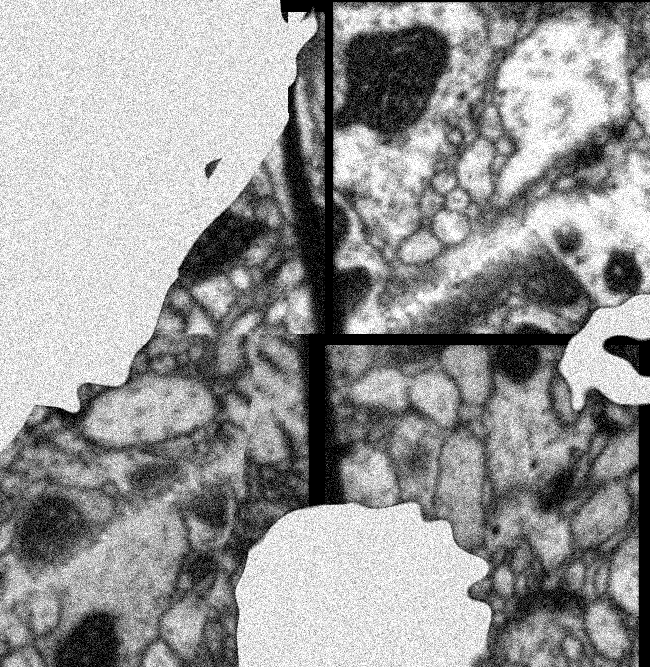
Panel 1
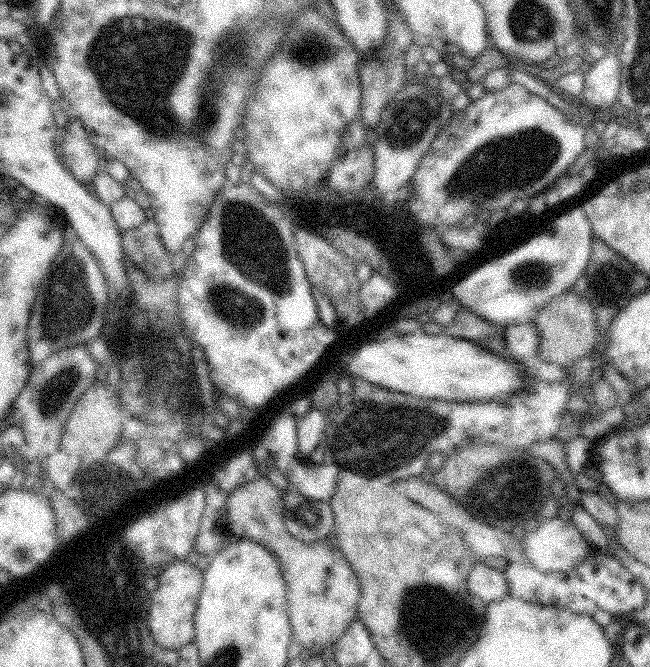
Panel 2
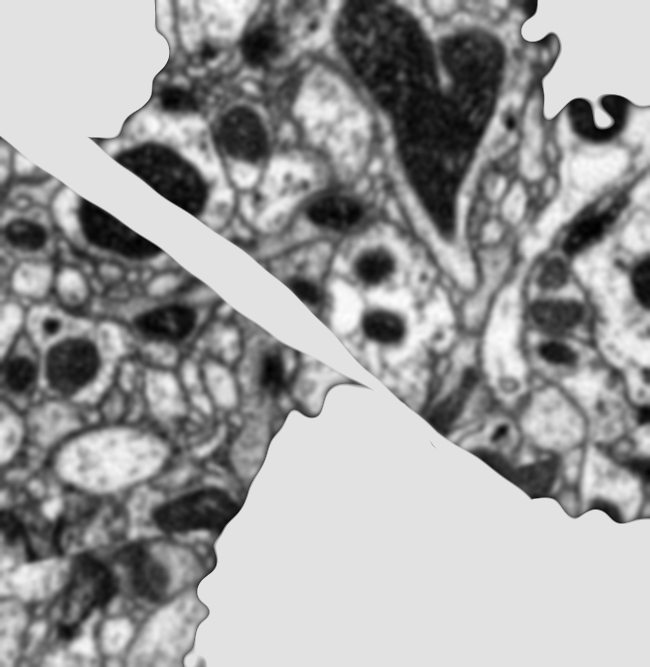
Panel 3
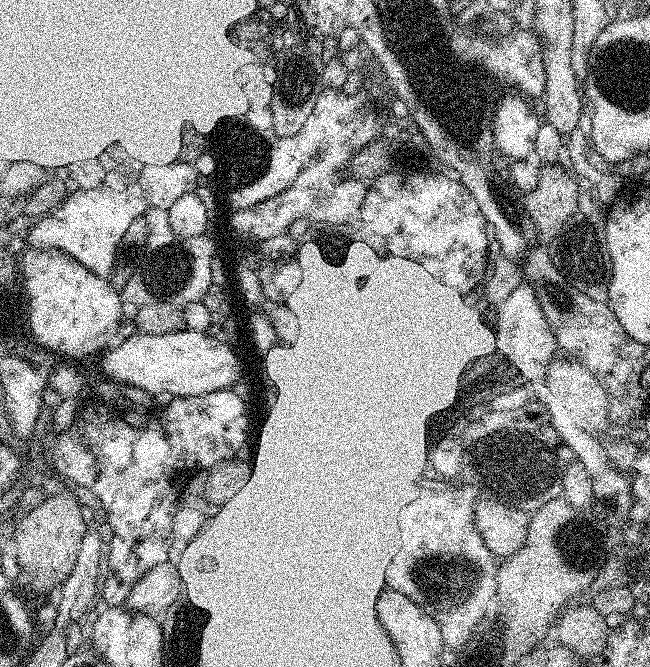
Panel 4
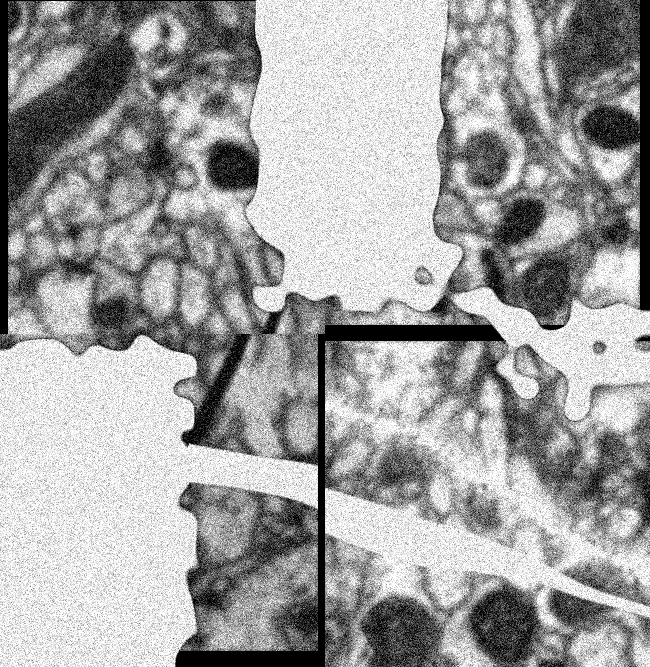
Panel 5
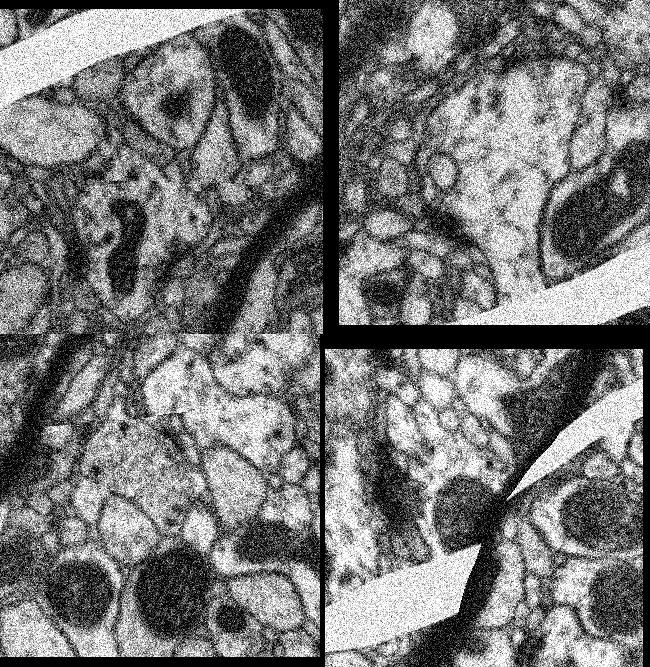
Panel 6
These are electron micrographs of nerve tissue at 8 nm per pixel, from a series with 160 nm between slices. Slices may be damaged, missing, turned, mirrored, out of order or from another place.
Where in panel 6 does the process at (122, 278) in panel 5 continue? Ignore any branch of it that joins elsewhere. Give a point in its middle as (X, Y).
(385, 291)

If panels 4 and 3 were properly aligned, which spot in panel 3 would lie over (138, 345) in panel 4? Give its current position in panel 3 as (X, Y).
(44, 453)

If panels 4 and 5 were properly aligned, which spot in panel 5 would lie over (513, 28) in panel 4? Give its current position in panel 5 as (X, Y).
(500, 79)

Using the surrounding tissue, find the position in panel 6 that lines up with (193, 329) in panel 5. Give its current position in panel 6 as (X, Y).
(446, 310)

